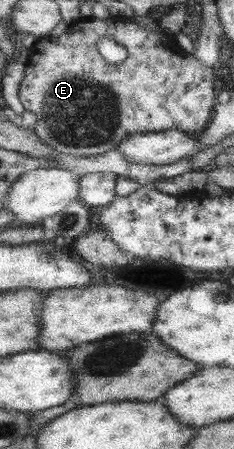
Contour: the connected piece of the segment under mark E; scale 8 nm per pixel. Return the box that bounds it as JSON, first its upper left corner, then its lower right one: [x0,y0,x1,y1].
[20,16,218,157]

